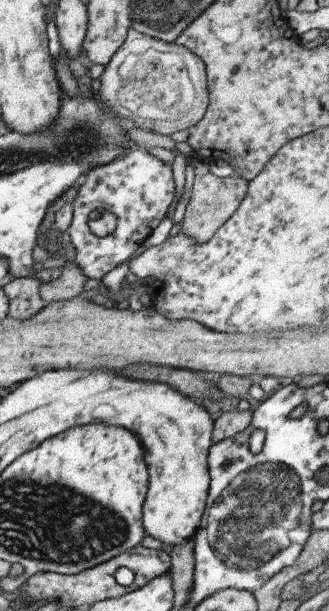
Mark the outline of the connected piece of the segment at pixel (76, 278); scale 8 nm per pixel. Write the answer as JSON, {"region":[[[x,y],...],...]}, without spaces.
{"region":[[[75,263],[67,264],[66,267],[62,268],[61,272],[61,276],[54,281],[48,284],[39,283],[38,293],[45,304],[77,297],[81,294],[83,285],[89,279]]]}

